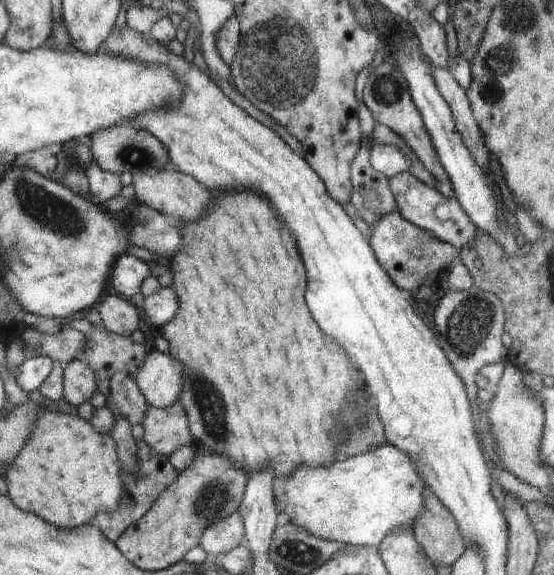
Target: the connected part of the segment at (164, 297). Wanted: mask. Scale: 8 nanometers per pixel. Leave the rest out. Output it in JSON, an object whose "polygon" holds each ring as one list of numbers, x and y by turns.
{"polygon":[[157,288,151,295,145,296,142,314,145,314,155,325,165,325,177,313,177,297,173,289]]}

